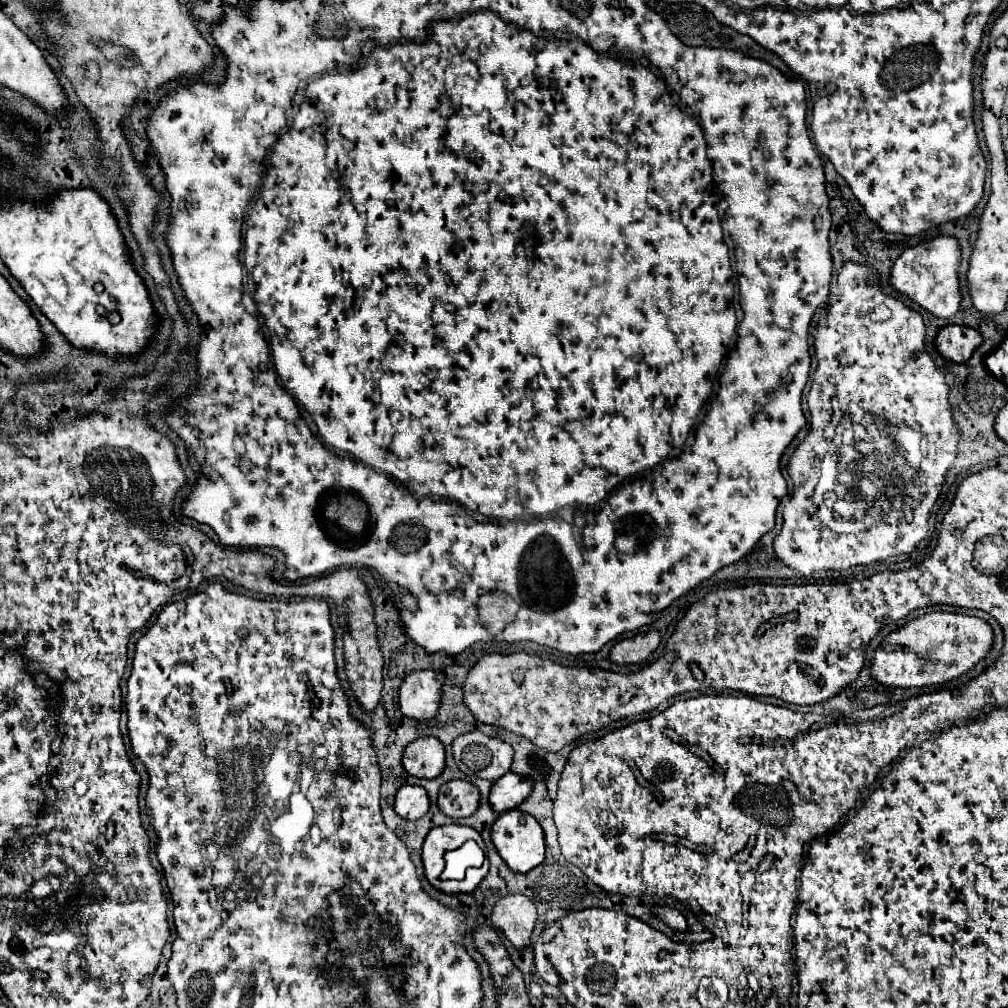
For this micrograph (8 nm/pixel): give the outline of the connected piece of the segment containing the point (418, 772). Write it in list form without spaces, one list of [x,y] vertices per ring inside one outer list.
[[[421,737],[407,745],[403,753],[403,767],[409,775],[433,779],[445,769],[445,749],[437,737]]]

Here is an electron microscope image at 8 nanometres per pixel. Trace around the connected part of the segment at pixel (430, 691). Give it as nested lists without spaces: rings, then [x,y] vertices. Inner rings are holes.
[[[413,671],[409,673],[399,689],[401,713],[409,719],[431,721],[439,707],[443,695],[445,675],[437,671]]]

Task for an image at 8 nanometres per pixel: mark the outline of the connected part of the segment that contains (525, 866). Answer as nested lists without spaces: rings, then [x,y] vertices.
[[[519,809],[499,815],[491,827],[491,839],[515,873],[529,873],[545,859],[545,833],[541,825],[533,815]]]

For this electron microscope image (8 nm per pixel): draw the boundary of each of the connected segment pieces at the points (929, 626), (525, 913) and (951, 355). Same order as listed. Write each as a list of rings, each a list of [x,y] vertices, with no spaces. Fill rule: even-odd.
[[[927,613],[923,617],[917,617],[909,623],[905,623],[901,629],[889,633],[885,637],[885,643],[875,651],[871,675],[889,687],[927,687],[927,685],[941,685],[951,679],[961,677],[969,669],[973,669],[981,659],[989,655],[993,647],[993,629],[985,619],[961,615],[961,613]]]
[[[509,895],[499,899],[491,913],[493,925],[503,931],[517,949],[523,949],[529,943],[535,919],[537,909],[525,895]]]
[[[947,325],[937,333],[935,345],[937,351],[955,363],[965,363],[965,359],[971,359],[973,351],[981,347],[983,337],[979,331],[963,325]]]

